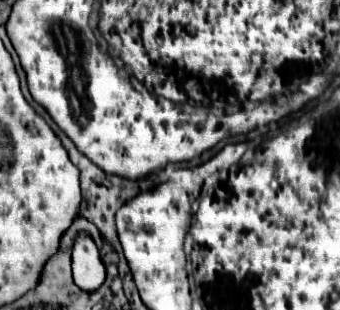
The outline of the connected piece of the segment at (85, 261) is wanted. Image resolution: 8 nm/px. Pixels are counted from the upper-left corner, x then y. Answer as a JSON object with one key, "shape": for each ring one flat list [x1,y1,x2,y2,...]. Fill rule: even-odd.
{"shape":[[77,233,73,241,73,279,85,291,95,291,105,281,105,265,97,245,85,233]]}

